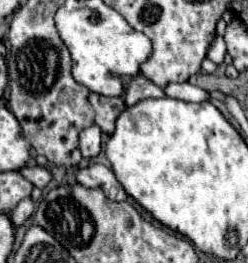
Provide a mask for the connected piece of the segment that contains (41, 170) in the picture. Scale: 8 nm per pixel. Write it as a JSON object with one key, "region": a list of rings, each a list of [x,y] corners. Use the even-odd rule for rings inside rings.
{"region":[[[35,165],[35,167],[23,167],[23,169],[19,169],[19,173],[25,179],[29,179],[35,187],[39,187],[39,189],[43,189],[49,183],[49,179],[53,177],[49,167],[39,167],[39,165]]]}

